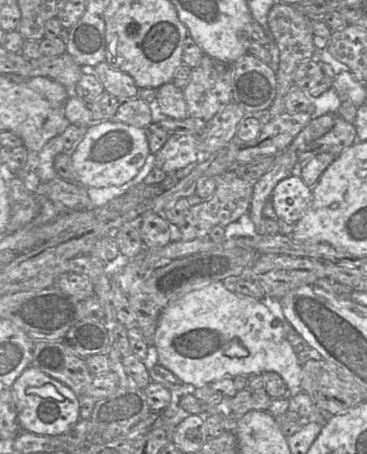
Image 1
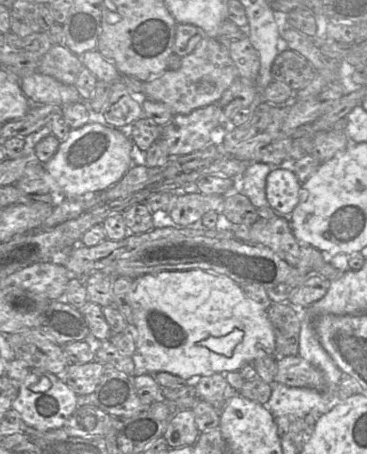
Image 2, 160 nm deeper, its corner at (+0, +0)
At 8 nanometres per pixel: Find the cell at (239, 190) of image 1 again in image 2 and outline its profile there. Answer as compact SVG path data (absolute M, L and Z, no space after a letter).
M200 192L178 194L169 216L179 226L198 225L206 212L222 212L224 198L225 195L204 195Z

